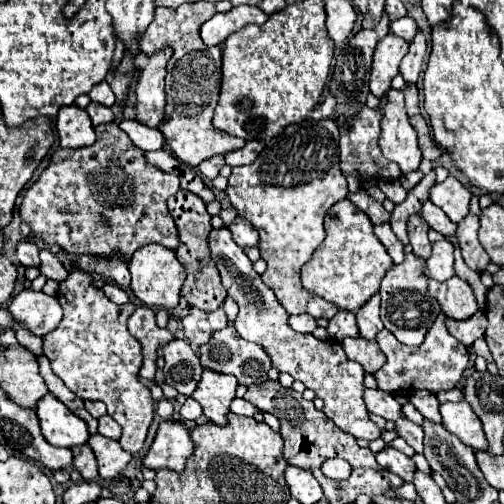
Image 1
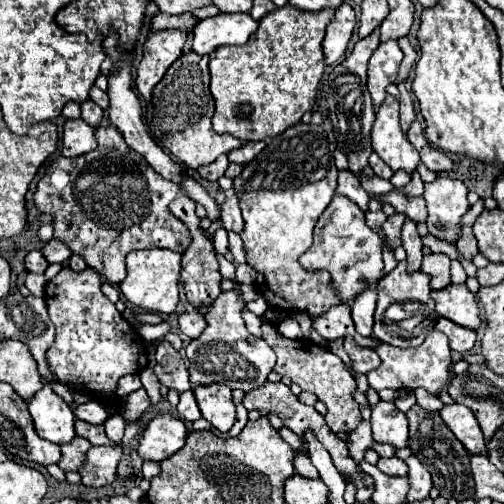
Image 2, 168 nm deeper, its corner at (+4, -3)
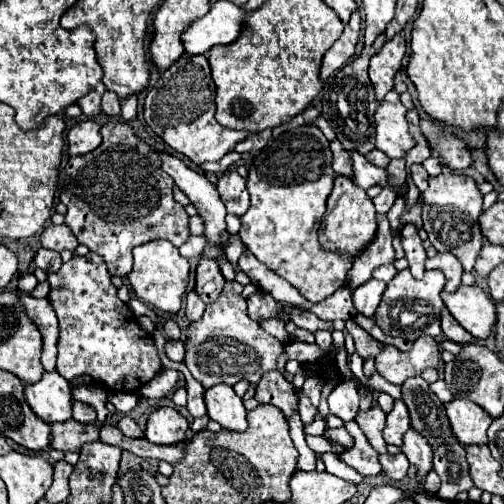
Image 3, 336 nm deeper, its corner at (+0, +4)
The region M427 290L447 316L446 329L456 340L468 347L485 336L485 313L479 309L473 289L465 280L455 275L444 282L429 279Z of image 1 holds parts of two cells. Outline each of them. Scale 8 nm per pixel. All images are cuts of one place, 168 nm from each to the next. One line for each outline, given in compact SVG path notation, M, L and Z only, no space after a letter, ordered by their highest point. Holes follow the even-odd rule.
M454 275L444 282L429 279L427 290L447 318L467 320L479 309L473 289L459 276Z
M478 309L472 317L467 320L453 320L447 318L445 326L450 335L454 336L465 346L471 346L476 339L485 336L487 328L487 319L482 309Z

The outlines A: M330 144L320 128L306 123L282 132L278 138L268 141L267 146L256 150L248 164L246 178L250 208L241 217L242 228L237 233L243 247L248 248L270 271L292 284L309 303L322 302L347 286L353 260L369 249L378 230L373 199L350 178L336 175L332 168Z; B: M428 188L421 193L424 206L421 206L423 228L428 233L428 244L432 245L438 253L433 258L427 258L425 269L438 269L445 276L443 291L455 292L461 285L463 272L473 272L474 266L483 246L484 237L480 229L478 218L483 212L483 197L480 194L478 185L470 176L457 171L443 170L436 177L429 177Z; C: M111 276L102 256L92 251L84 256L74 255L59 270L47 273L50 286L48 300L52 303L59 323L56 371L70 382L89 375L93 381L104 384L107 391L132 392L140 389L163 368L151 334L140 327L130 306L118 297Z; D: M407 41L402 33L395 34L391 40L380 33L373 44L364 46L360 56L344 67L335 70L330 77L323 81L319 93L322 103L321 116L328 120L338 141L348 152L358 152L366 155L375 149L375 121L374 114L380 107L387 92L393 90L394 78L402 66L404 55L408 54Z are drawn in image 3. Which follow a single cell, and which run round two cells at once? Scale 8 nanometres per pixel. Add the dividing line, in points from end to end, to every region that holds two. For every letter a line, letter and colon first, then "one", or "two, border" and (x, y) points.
A: two, border (336, 175), (316, 233), (317, 240), (326, 251), (347, 255), (352, 260)
B: two, border (438, 253), (449, 251), (459, 261), (465, 271)
C: one
D: two, border (387, 40), (370, 58), (367, 67), (368, 79), (372, 90), (380, 101)

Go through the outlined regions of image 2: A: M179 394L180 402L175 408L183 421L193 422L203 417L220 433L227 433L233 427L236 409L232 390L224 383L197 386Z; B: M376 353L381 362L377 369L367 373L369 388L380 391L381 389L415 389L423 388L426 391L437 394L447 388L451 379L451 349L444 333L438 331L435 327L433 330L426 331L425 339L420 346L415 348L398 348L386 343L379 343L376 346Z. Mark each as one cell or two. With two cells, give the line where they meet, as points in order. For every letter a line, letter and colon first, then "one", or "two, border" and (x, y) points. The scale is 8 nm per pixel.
A: two, border (193, 388), (193, 395), (202, 416)
B: one

